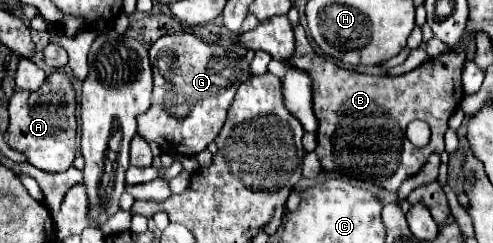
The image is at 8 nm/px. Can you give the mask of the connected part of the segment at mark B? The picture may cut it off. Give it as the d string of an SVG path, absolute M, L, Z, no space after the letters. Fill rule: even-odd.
M300 24L294 28L294 40L296 40L294 54L286 60L286 64L306 72L312 78L314 114L318 118L316 154L318 154L324 170L340 172L358 184L380 186L380 188L386 188L390 192L396 192L408 176L416 174L426 164L426 160L432 152L442 152L444 134L448 130L448 118L452 116L452 112L460 106L460 102L464 98L460 74L462 74L462 66L466 62L466 56L462 50L460 52L448 50L436 58L430 58L428 62L424 62L416 70L402 74L402 76L370 76L370 74L344 70L344 68L336 66L332 60L326 60L320 54L316 54L316 50L310 46L306 32ZM412 120L424 120L432 130L430 142L424 148L416 148L406 138L406 126Z

